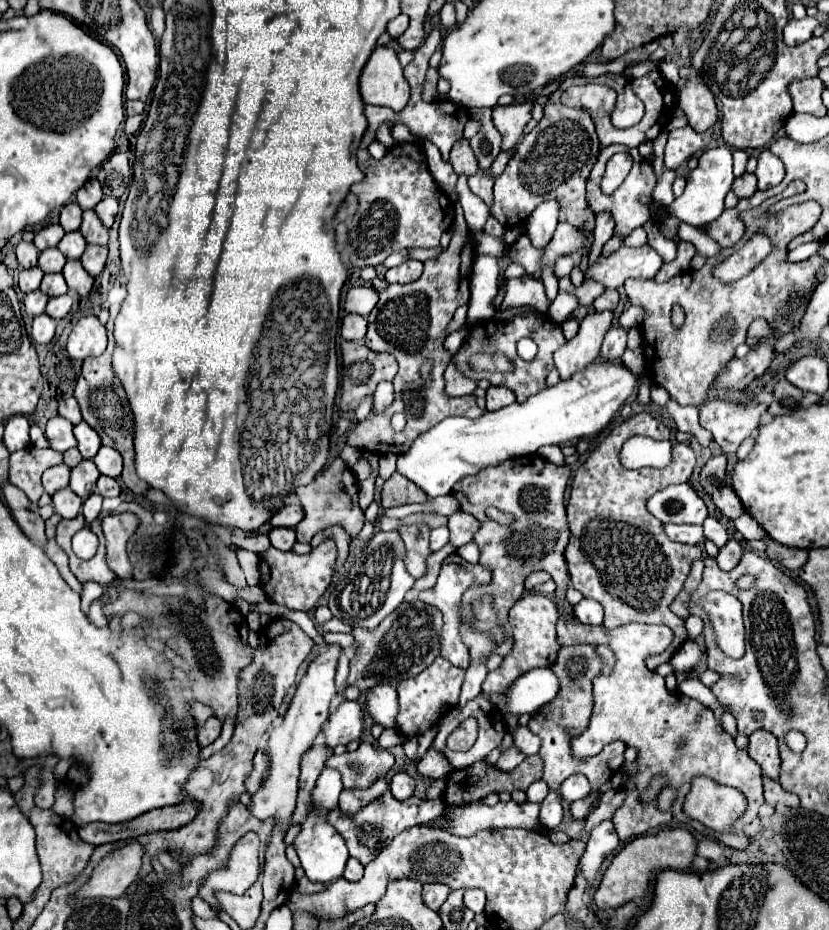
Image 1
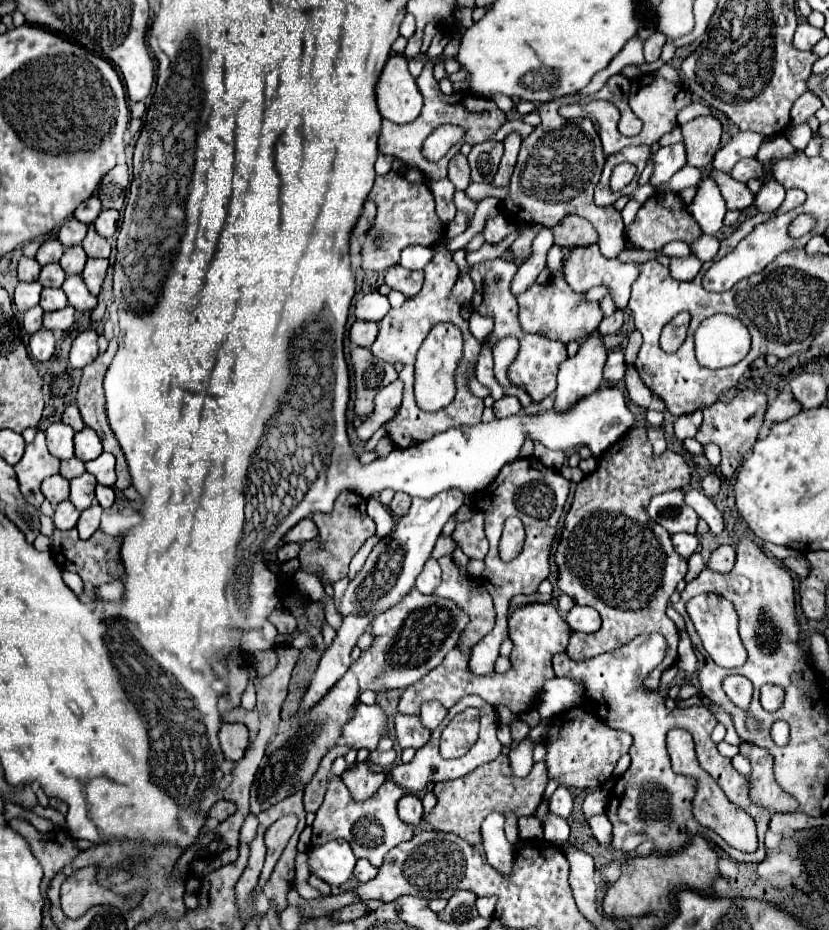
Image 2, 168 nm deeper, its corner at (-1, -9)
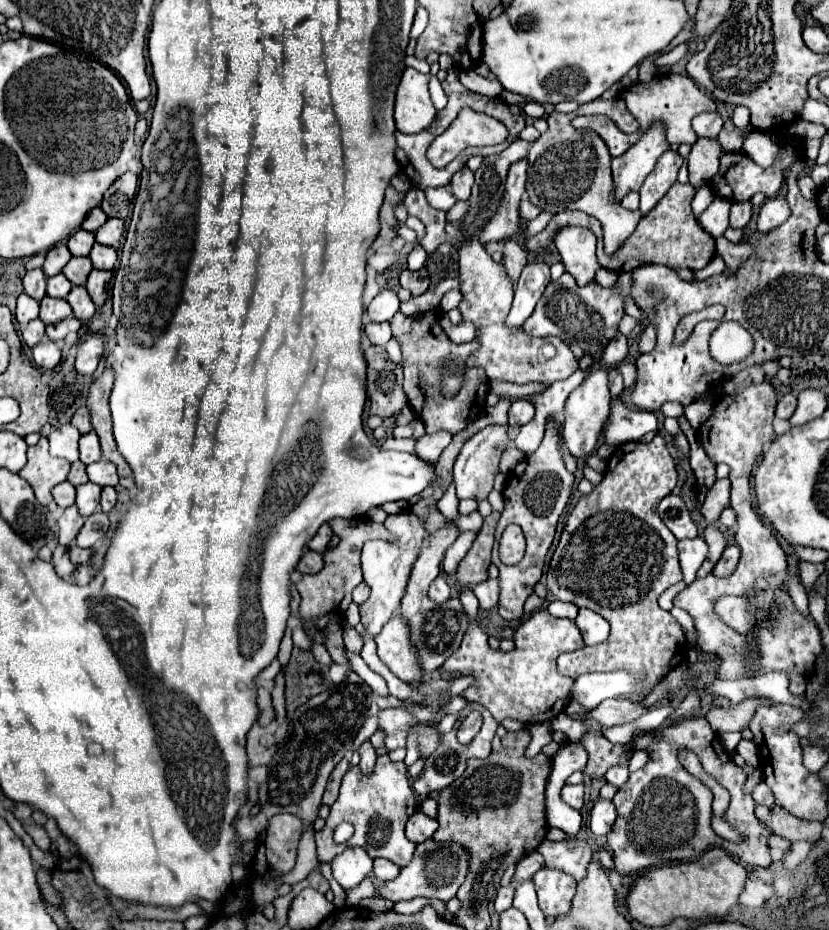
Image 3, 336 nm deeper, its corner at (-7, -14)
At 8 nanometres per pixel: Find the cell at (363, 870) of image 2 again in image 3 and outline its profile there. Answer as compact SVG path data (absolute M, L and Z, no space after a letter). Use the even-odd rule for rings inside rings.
M376 858L374 860L374 876L378 880L394 880L400 874L400 866L396 866L394 862L386 860L386 858Z

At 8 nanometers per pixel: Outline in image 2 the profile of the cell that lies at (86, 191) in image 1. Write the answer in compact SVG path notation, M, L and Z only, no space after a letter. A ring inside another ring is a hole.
M94 195L94 197L90 197L90 199L86 199L84 203L80 203L78 205L78 209L74 211L74 217L78 219L78 221L82 221L82 223L94 223L96 221L96 217L100 215L100 199Z

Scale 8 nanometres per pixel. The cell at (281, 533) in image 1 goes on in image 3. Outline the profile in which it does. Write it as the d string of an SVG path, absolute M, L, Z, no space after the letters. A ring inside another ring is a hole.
M308 550L302 560L298 562L298 570L302 574L316 574L320 572L320 568L324 566L324 560L322 560L322 554L320 552L314 552L314 550Z

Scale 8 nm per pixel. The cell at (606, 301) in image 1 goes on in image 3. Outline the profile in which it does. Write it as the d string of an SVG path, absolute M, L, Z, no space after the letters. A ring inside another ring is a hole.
M618 334L604 350L602 358L600 358L600 364L602 366L610 366L610 364L620 364L624 362L628 354L628 344L626 344L626 336L624 334Z

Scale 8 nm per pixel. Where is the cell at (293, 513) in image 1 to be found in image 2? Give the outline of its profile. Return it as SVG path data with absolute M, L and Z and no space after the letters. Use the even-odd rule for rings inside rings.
M306 517L306 519L302 519L302 521L298 521L286 535L284 535L284 543L292 543L292 541L296 541L296 543L304 543L304 541L310 541L310 539L314 539L316 537L316 525L312 523L312 519L310 517Z

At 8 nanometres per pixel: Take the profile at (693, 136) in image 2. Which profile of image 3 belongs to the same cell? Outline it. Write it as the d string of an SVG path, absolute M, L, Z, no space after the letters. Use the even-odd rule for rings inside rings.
M700 140L692 146L692 152L688 156L688 170L690 170L690 184L694 188L700 188L712 180L712 176L718 172L720 164L720 152L722 146L718 140Z

